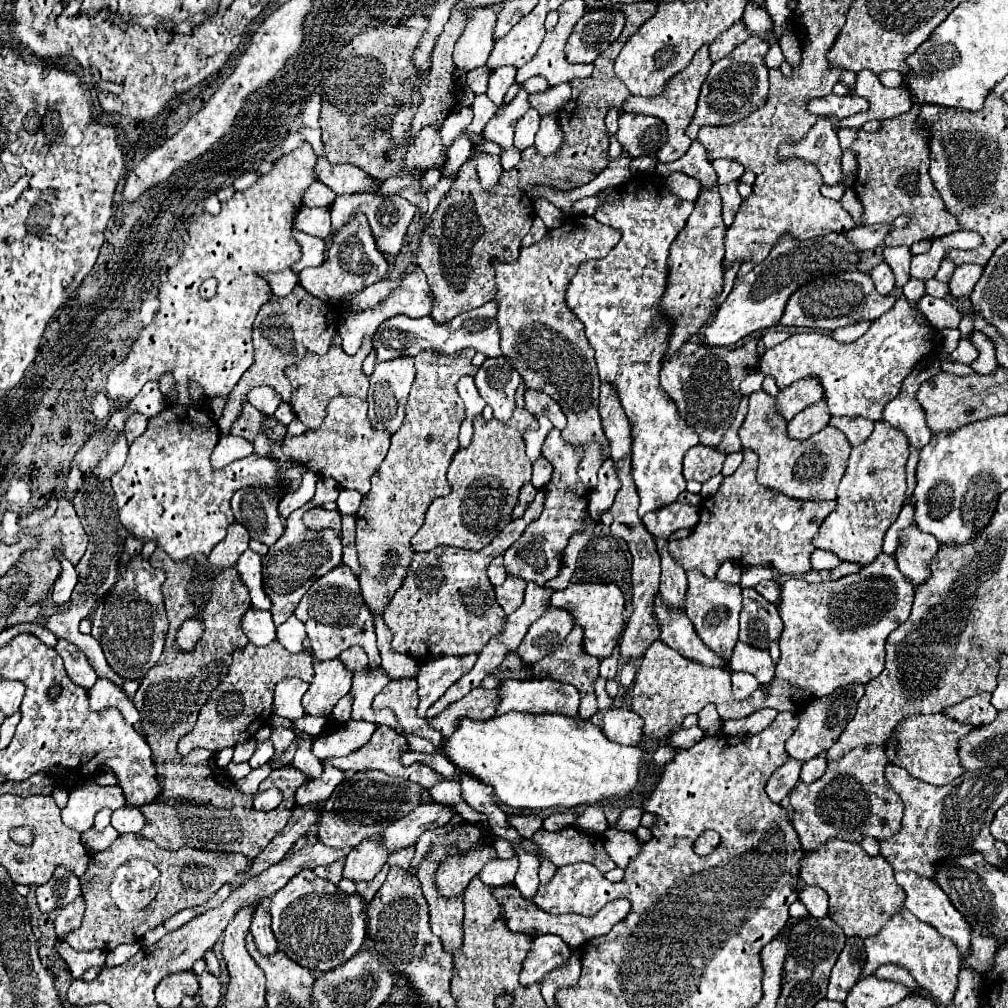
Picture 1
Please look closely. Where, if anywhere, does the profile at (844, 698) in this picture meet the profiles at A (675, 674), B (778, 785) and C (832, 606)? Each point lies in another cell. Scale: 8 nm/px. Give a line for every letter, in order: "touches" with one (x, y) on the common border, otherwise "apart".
A: touches (804, 705)
B: touches (796, 758)
C: touches (837, 689)

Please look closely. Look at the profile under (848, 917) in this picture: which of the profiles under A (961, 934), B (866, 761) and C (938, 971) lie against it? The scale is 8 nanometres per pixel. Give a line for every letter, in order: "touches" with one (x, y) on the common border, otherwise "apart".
A: touches (900, 886)
B: touches (831, 838)
C: touches (883, 924)

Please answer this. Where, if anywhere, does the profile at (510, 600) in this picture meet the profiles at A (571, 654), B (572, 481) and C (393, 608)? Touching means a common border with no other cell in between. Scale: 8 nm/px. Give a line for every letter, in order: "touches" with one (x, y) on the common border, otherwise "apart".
A: apart
B: touches (518, 578)
C: touches (498, 603)

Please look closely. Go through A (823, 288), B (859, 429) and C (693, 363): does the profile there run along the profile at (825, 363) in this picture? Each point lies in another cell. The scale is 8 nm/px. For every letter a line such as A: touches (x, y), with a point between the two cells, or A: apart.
A: touches (885, 312)
B: touches (853, 416)
C: touches (758, 359)

